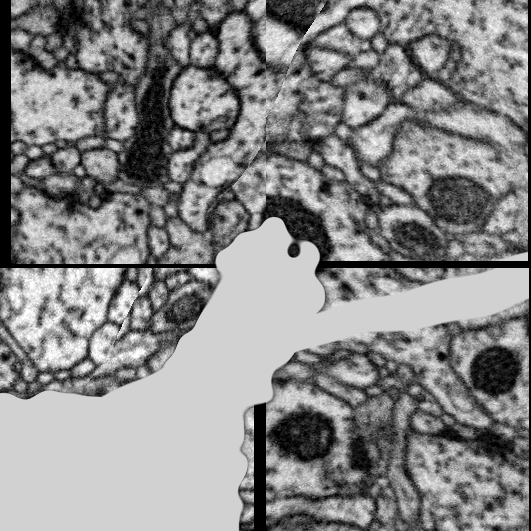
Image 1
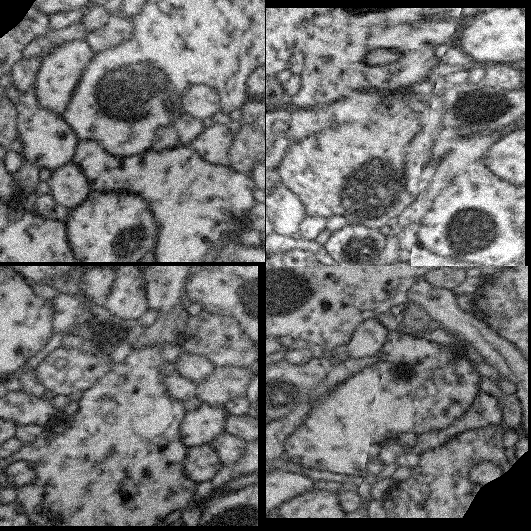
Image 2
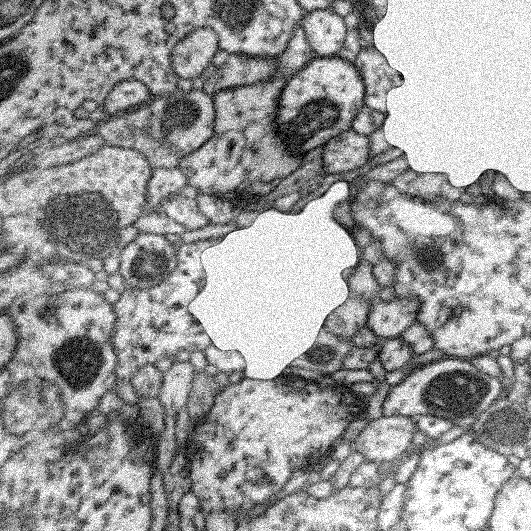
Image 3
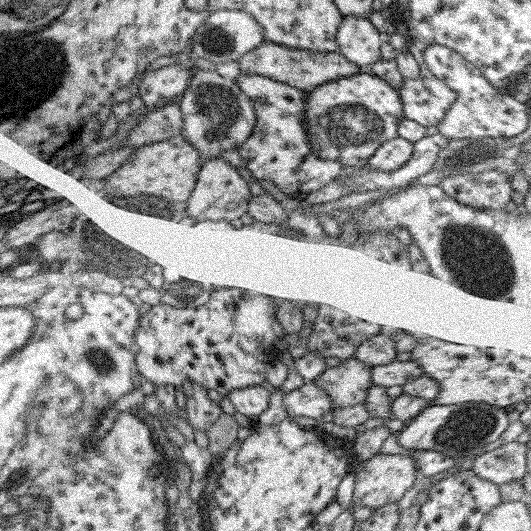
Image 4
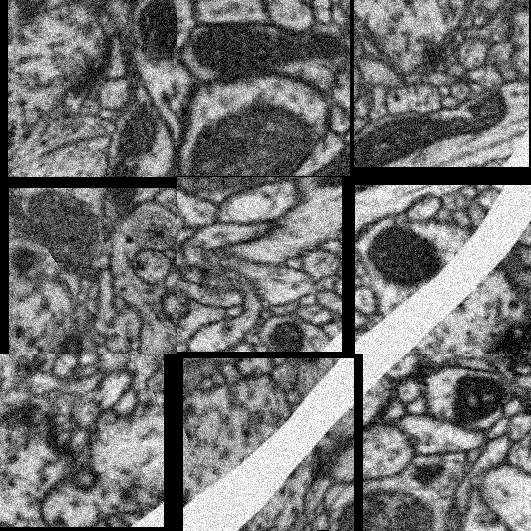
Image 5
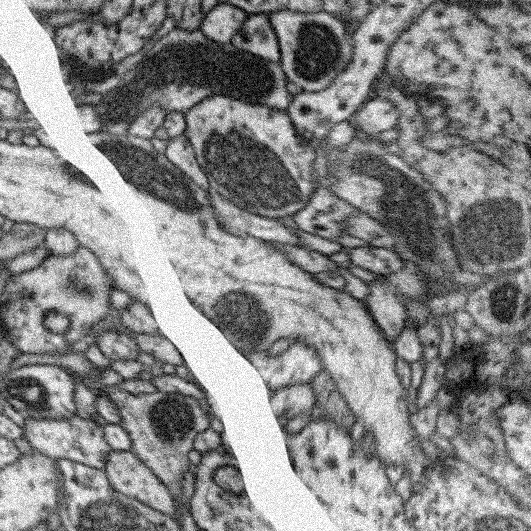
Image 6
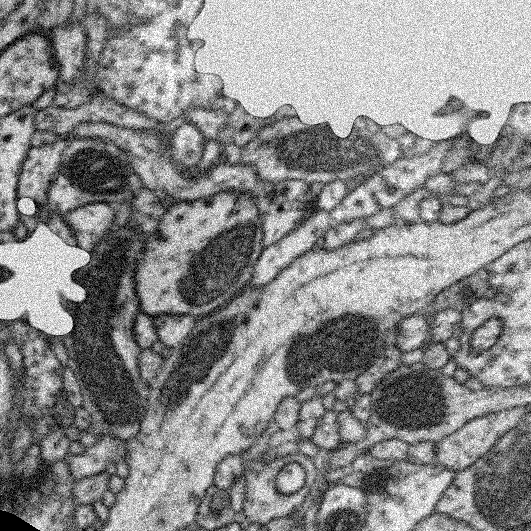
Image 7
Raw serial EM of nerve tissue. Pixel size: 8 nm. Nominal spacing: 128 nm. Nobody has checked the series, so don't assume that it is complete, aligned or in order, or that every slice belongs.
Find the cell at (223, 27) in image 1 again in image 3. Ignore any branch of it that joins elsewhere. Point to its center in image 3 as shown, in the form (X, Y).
(239, 159)

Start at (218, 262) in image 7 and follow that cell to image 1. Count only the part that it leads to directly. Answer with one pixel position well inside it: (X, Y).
(200, 102)

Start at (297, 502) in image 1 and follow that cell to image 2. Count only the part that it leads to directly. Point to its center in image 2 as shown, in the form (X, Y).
(486, 410)

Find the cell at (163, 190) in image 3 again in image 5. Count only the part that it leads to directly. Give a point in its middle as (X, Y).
(151, 228)

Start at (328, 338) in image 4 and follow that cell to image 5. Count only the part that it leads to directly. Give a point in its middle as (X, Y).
(319, 264)

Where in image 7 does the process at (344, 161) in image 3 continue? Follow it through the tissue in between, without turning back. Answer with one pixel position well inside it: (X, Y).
(173, 327)

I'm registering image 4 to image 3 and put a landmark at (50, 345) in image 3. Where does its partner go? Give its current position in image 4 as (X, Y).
(74, 337)

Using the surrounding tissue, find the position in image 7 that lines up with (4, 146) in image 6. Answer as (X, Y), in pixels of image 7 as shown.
(114, 496)

